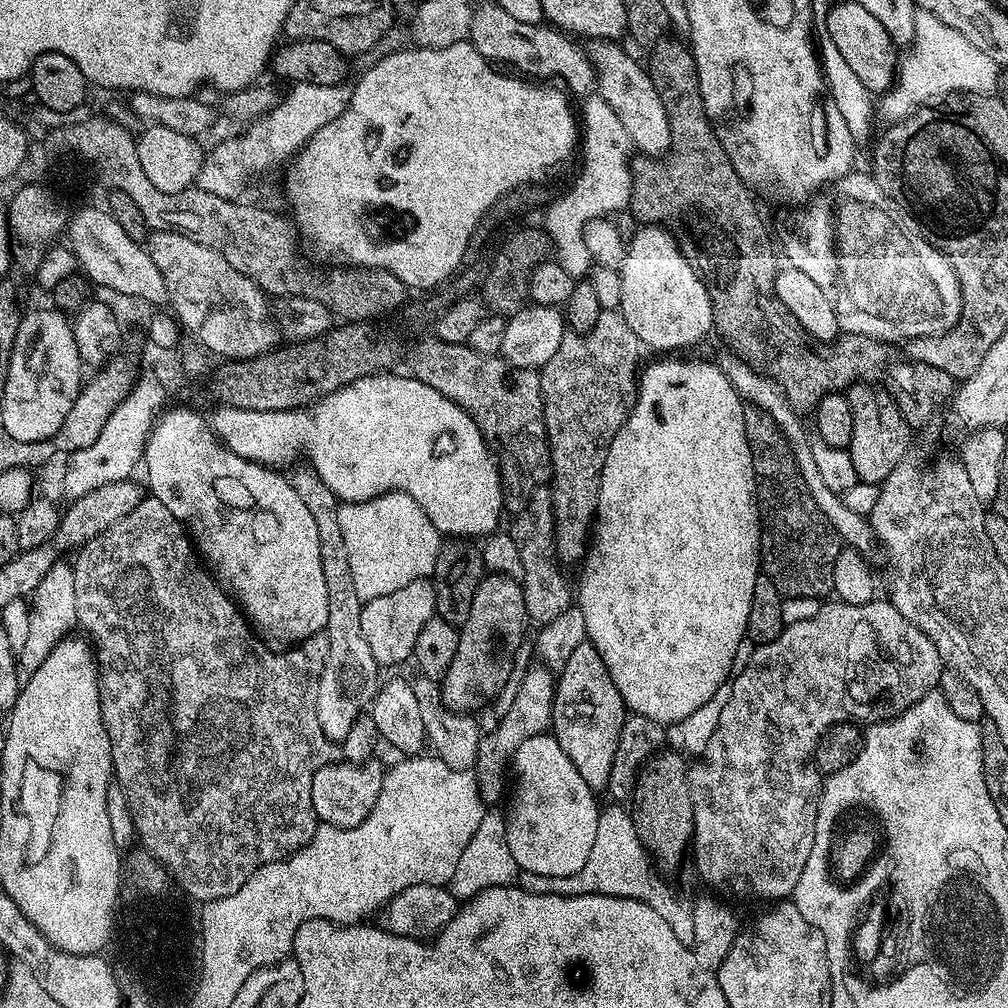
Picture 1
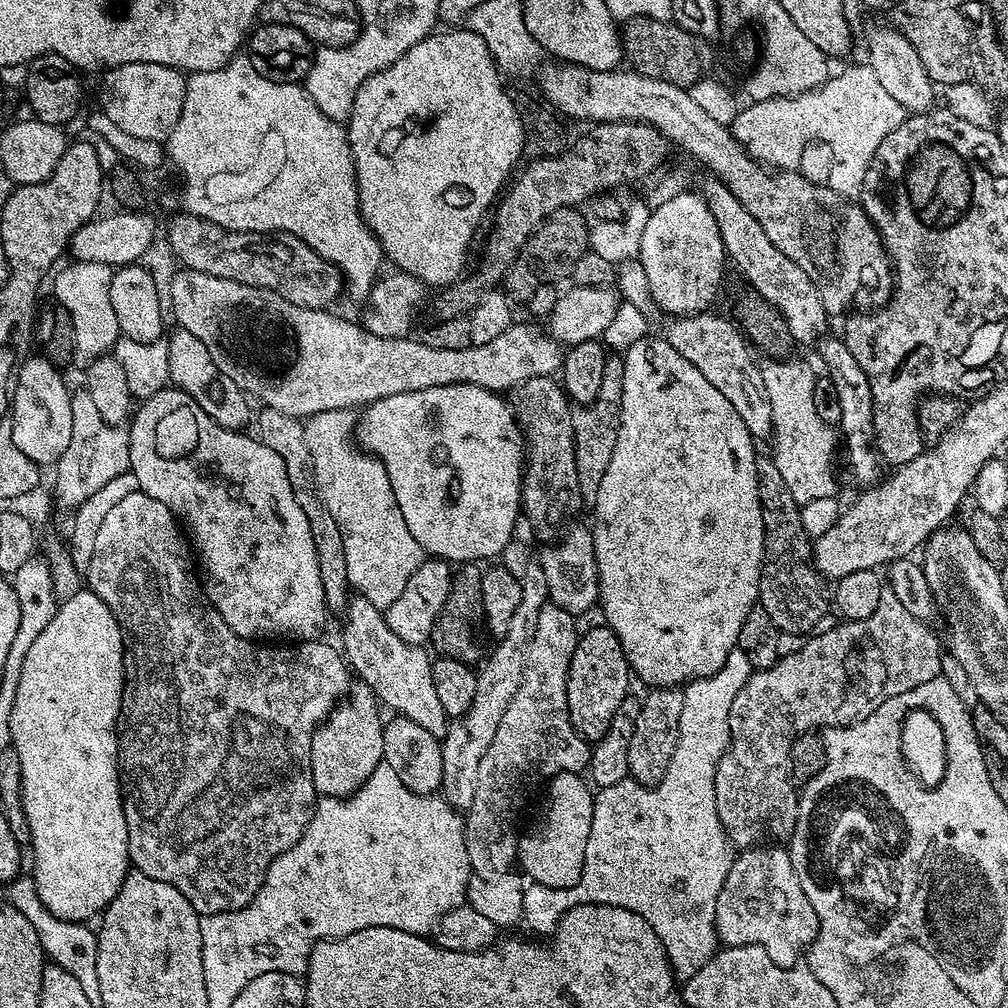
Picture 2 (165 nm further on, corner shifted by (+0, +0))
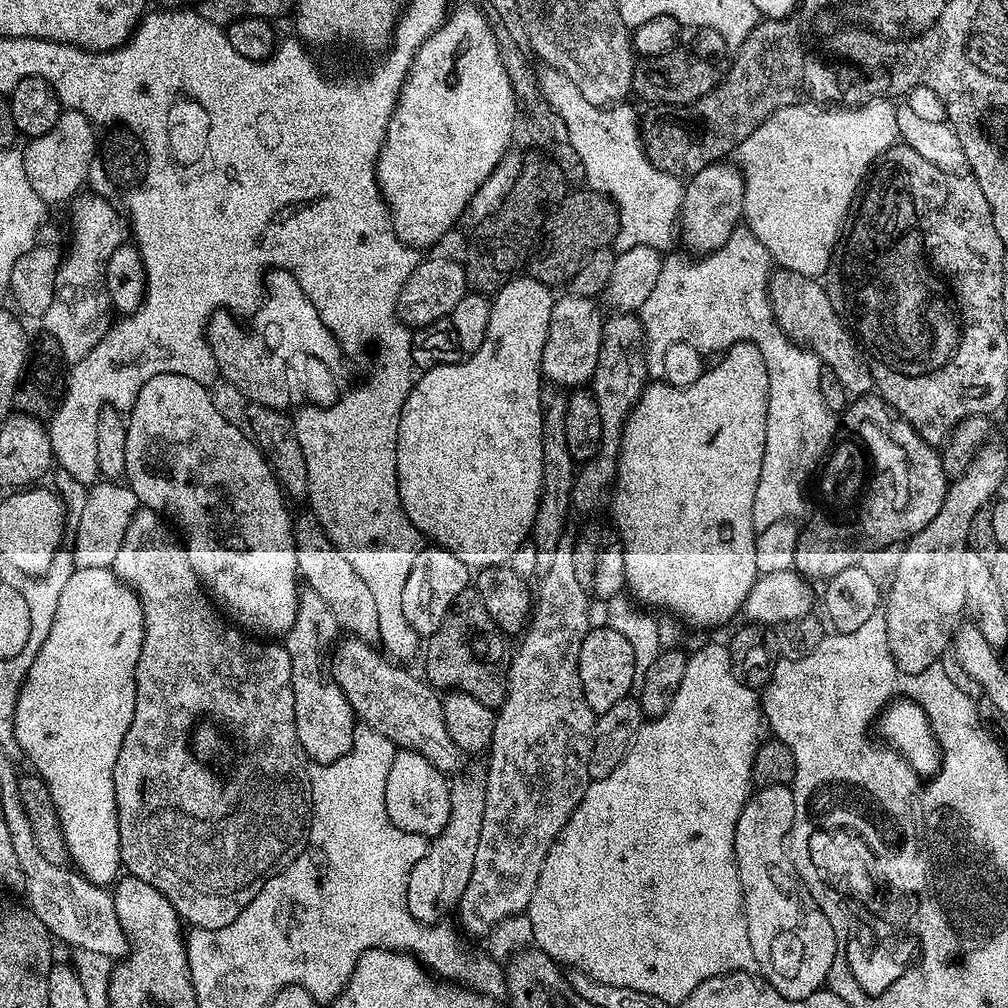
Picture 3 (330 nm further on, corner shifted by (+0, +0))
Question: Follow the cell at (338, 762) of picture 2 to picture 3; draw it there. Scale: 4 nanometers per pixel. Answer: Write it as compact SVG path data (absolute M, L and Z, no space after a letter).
M304 586L300 589L298 614L294 626L283 637L284 649L290 654L292 689L294 690L294 722L298 726L298 742L312 764L329 764L345 756L350 750L358 727L358 717L350 702L332 679L326 667L324 651L337 643L338 625L330 606L314 590Z

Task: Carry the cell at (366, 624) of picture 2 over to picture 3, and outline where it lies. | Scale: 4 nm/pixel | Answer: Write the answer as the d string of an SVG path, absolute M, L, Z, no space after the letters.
M304 510L301 516L295 517L292 533L296 543L299 579L312 588L314 594L326 602L326 606L330 606L337 625L348 631L345 633L358 640L375 641L380 635L378 602L374 602L374 590L366 586L362 574L350 566L350 558L346 558L343 550L324 533L324 528L311 510Z

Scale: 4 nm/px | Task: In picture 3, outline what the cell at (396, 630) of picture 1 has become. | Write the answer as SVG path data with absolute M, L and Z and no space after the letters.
M439 546L421 547L418 558L414 558L414 570L410 570L410 578L406 578L406 590L400 592L402 614L406 614L406 622L410 622L421 638L433 636L438 626L442 626L442 618L446 618L454 598L458 598L458 594L462 594L469 584L470 569L462 562L462 558L454 558L450 550Z

